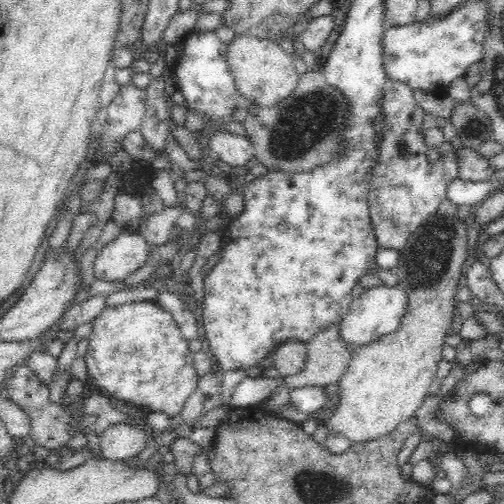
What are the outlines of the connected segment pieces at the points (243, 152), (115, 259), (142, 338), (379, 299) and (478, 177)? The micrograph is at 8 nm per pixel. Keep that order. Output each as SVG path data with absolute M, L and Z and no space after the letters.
M222 131L209 139L209 149L218 160L231 167L246 167L246 163L254 156L254 147L248 137Z
M124 230L96 254L93 271L96 279L122 281L147 264L150 245L132 230Z
M138 301L123 303L116 306L108 305L105 310L102 310L102 312L96 316L96 319L92 320L92 322L92 332L90 332L90 335L84 340L86 348L85 354L82 356L86 363L86 369L88 369L88 377L90 377L90 382L85 383L89 390L96 390L99 394L108 396L110 400L111 398L116 398L124 402L132 403L134 406L148 409L148 412L162 411L170 417L180 415L184 408L184 404L186 404L186 400L190 398L194 391L198 390L200 377L196 374L196 369L194 368L195 352L190 351L190 347L188 346L189 340L184 338L182 331L180 331L180 326L174 321L172 314L164 311L155 301Z
M381 283L378 286L364 289L358 298L352 299L348 313L339 323L340 336L348 344L353 344L356 347L368 344L368 342L374 342L381 336L400 328L407 308L408 297L398 285L390 287Z
M462 146L454 148L452 153L456 155L457 178L470 181L489 181L495 176L488 161L480 157L475 149Z

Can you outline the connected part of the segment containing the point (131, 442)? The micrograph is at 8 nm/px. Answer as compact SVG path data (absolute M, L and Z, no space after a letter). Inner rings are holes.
M128 423L108 425L99 435L99 457L112 461L136 457L147 445L145 431L138 431Z

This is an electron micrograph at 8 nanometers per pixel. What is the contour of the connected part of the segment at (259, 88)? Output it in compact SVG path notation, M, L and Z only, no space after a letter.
M235 34L227 44L226 60L238 92L249 102L260 106L272 106L284 100L298 84L300 74L294 68L292 55L269 38Z

